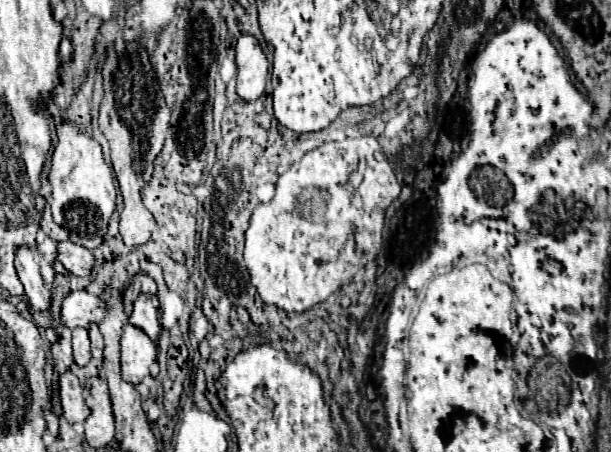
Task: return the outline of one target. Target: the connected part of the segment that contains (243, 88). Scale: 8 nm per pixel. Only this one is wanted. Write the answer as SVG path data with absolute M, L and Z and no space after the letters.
M242 35L238 39L236 65L238 65L236 93L242 101L252 103L264 93L266 75L268 75L268 59L254 37Z

